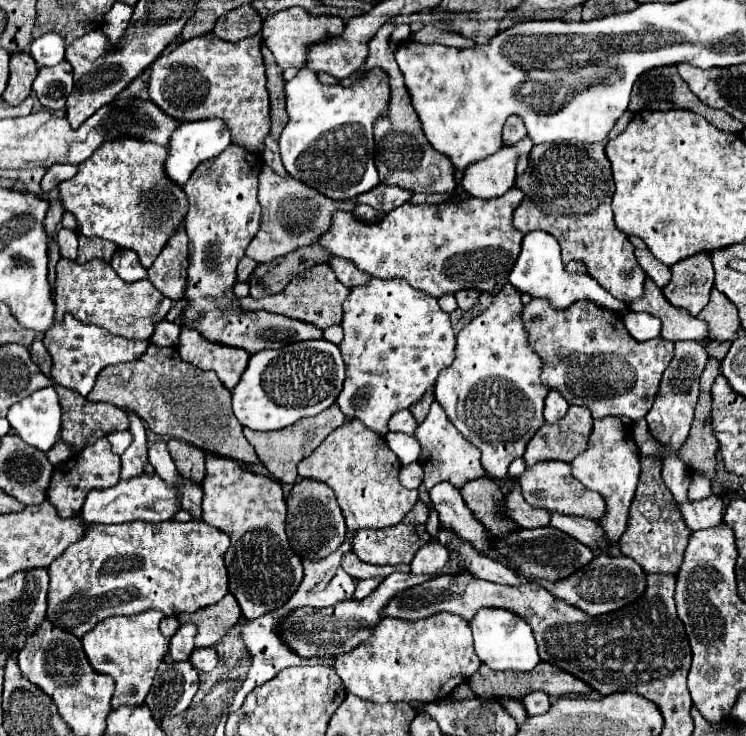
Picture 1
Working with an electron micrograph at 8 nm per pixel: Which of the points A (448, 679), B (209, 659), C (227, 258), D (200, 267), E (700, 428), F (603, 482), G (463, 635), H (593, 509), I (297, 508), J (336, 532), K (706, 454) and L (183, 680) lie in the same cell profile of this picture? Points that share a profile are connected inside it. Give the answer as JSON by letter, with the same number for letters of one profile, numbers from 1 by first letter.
{"A":1,"B":2,"C":3,"D":3,"E":4,"F":5,"G":1,"H":6,"I":7,"J":7,"K":4,"L":8}

